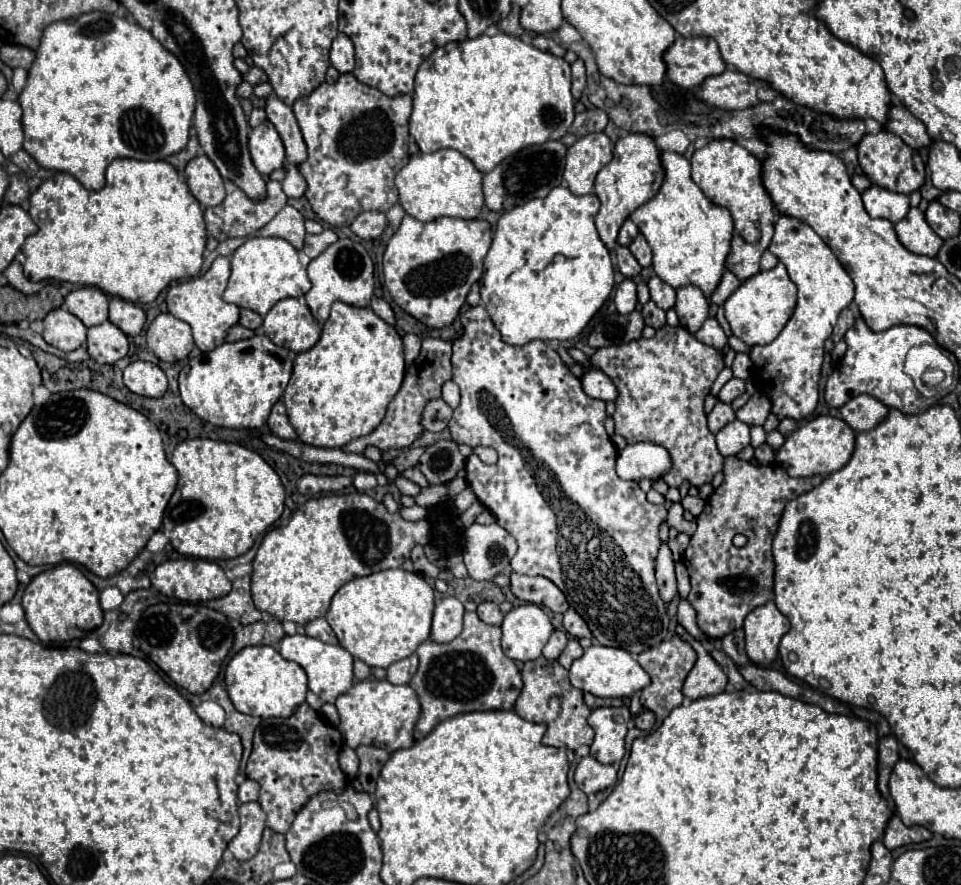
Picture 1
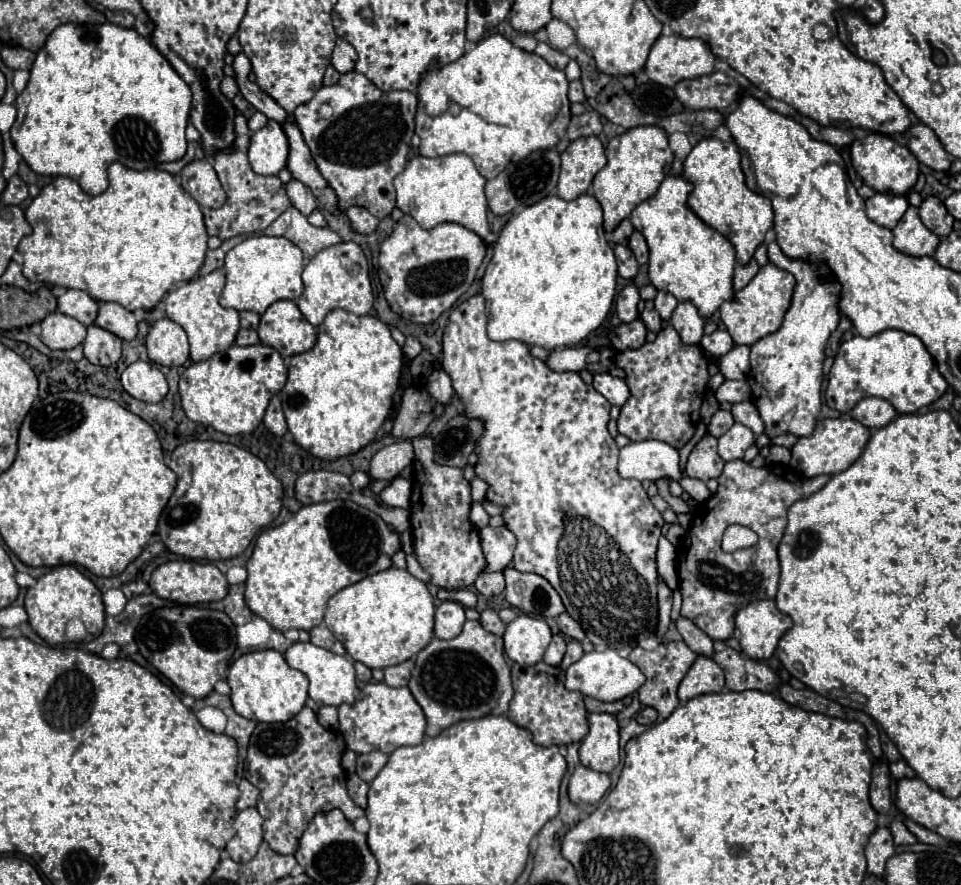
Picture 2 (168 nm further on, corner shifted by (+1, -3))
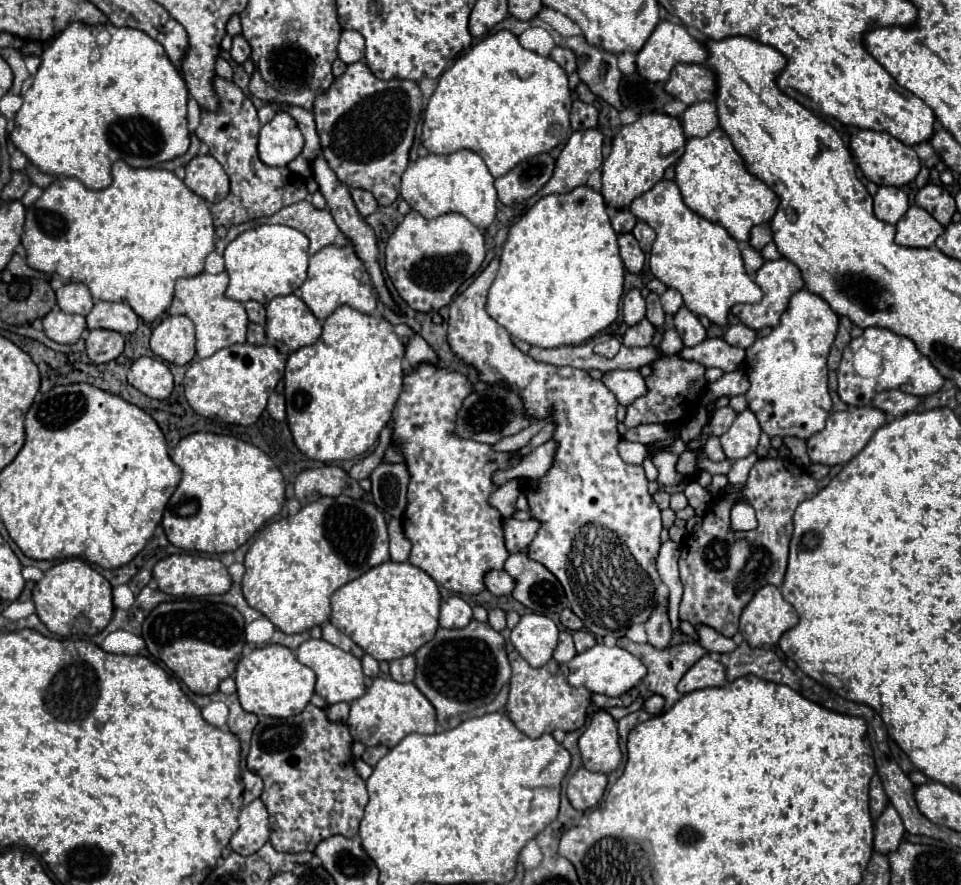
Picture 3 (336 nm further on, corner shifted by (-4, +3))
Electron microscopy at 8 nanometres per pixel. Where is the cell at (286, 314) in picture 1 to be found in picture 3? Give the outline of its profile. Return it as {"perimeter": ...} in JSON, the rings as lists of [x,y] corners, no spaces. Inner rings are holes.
{"perimeter":[[[294,294],[276,296],[266,306],[268,344],[282,354],[314,344],[322,334],[322,324],[310,308]]]}

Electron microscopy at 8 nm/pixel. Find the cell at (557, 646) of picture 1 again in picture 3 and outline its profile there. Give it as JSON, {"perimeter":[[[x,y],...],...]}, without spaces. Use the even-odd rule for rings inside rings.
{"perimeter":[[[562,630],[562,632],[560,632],[558,646],[556,646],[556,650],[554,650],[554,660],[560,662],[560,664],[566,664],[566,662],[570,662],[574,656],[576,656],[576,650],[574,650],[574,642],[572,642],[572,634],[570,634],[568,630]]]}

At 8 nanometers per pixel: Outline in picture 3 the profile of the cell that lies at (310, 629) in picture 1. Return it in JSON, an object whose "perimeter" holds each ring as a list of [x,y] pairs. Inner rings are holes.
{"perimeter":[[[330,622],[322,626],[322,638],[324,638],[326,642],[330,642],[330,644],[342,648],[344,652],[354,654],[356,658],[362,658],[362,656],[364,656],[364,650],[362,650],[360,646],[356,646],[356,644],[354,644],[346,634],[342,634],[342,632],[340,632],[336,626],[332,626]]]}

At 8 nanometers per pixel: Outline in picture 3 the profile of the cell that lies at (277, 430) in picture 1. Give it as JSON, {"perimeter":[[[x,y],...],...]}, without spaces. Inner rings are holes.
{"perimeter":[[[278,386],[270,398],[268,398],[268,414],[278,420],[278,422],[284,422],[286,420],[286,406],[284,406],[284,394],[282,394],[282,388]]]}

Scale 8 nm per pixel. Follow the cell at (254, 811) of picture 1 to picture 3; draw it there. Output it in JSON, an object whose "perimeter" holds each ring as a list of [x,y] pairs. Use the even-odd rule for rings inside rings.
{"perimeter":[[[254,800],[254,802],[246,804],[240,810],[238,822],[240,822],[240,828],[232,836],[230,846],[240,856],[250,856],[250,854],[258,852],[268,842],[268,836],[270,836],[268,810],[262,804],[262,800]]]}

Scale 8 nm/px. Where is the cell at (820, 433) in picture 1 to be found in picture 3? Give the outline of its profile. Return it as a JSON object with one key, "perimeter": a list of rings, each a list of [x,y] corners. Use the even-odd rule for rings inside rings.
{"perimeter":[[[872,406],[862,408],[850,408],[844,412],[834,412],[826,420],[826,428],[816,432],[812,438],[808,438],[808,456],[812,462],[826,464],[826,466],[844,466],[848,464],[872,438],[872,434],[886,422],[886,414]]]}

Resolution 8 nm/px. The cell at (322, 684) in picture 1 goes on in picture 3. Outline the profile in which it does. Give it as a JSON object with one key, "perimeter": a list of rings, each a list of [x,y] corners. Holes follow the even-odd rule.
{"perimeter":[[[306,640],[296,648],[296,658],[314,670],[316,674],[316,694],[322,696],[328,704],[336,704],[336,702],[352,702],[356,698],[360,698],[366,692],[364,686],[364,674],[362,674],[362,666],[360,660],[332,644],[328,644],[326,640]]]}

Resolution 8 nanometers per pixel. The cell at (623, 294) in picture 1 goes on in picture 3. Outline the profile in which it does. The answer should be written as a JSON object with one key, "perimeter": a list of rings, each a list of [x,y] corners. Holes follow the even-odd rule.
{"perimeter":[[[630,288],[626,292],[624,302],[622,302],[622,316],[624,316],[624,322],[628,326],[638,324],[646,316],[646,302],[644,302],[638,288]]]}

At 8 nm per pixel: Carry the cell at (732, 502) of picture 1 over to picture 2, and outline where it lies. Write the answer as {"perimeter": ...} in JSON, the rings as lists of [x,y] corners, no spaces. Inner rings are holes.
{"perimeter":[[[733,460],[725,462],[725,468],[719,476],[719,488],[717,492],[701,502],[695,512],[693,512],[693,524],[689,532],[685,534],[685,540],[679,548],[679,590],[683,596],[683,606],[681,606],[681,616],[689,618],[695,622],[707,636],[713,640],[729,640],[735,632],[735,614],[741,606],[747,606],[755,600],[763,598],[775,598],[777,594],[777,584],[779,584],[779,558],[777,558],[777,546],[783,538],[785,526],[787,526],[787,510],[791,508],[793,502],[809,498],[813,492],[821,490],[827,484],[829,476],[815,476],[815,478],[803,478],[795,474],[789,466],[763,466],[763,468],[753,468],[751,464],[743,460]],[[729,524],[741,524],[757,532],[759,542],[751,548],[743,548],[731,554],[725,554],[721,550],[721,536]]]}

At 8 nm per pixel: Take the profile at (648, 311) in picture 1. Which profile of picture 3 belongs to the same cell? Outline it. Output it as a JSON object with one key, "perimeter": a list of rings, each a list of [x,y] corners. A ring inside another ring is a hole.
{"perimeter":[[[650,292],[650,294],[648,294],[648,298],[646,298],[646,302],[648,302],[646,318],[648,318],[656,328],[660,328],[660,326],[664,324],[664,310],[662,310],[662,304],[660,304],[658,294]]]}

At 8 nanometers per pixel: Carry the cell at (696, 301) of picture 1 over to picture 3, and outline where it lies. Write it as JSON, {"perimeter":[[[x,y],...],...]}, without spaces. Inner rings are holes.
{"perimeter":[[[682,306],[674,316],[674,326],[684,342],[684,346],[696,346],[706,338],[706,330],[700,324],[698,316],[690,312],[686,306]]]}

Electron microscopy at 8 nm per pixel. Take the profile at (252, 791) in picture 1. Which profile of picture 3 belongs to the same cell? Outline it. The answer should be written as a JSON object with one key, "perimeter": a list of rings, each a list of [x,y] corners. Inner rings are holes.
{"perimeter":[[[250,770],[242,772],[242,782],[244,782],[244,804],[250,804],[252,800],[260,798],[262,794],[262,778],[256,776]]]}

